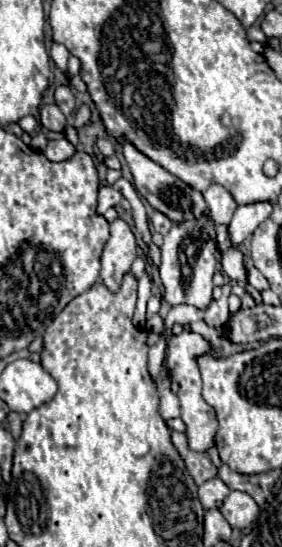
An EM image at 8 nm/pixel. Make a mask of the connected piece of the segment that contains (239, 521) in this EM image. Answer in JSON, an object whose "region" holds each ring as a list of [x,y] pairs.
{"region":[[[230,492],[222,506],[222,516],[232,528],[246,528],[258,518],[258,504],[246,492]]]}

